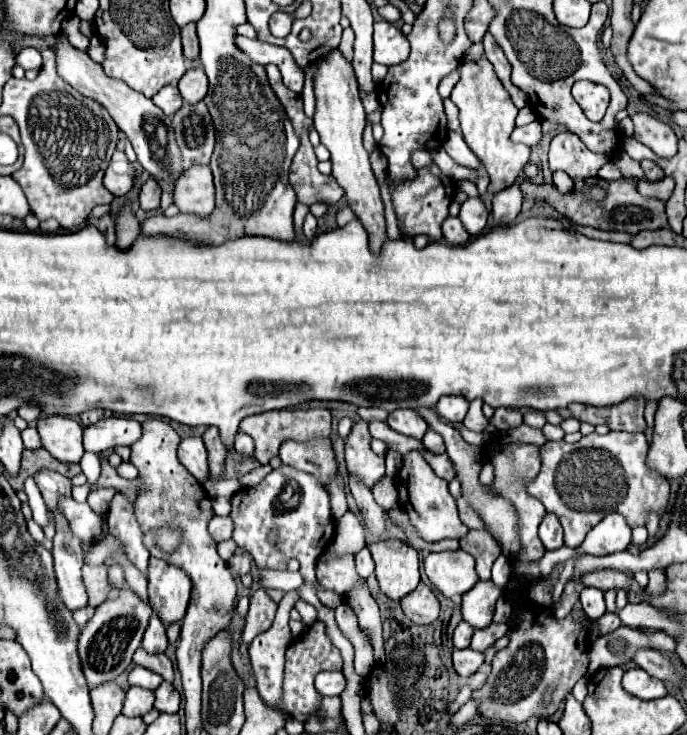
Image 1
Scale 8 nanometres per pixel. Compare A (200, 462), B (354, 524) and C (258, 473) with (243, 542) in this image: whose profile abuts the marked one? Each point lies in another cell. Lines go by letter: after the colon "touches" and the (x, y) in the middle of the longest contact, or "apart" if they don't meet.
A: apart
B: touches (332, 539)
C: touches (260, 481)

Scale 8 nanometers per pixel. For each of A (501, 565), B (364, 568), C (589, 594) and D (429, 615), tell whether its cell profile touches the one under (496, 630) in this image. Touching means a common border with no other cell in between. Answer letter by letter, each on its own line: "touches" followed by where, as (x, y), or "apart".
A: apart
B: apart
C: apart
D: apart

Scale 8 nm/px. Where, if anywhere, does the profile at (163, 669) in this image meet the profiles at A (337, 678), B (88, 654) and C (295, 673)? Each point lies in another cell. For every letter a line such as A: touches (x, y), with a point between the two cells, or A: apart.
A: apart
B: touches (134, 653)
C: apart

